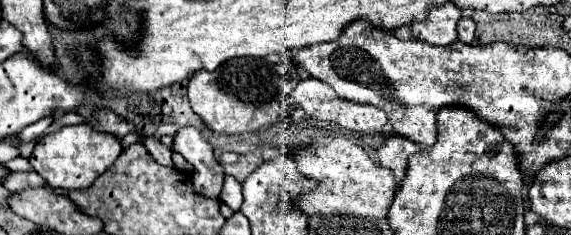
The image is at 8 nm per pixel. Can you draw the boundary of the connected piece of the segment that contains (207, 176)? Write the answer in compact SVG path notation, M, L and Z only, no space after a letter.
M182 127L174 137L174 149L192 165L192 185L194 191L210 197L220 199L222 183L224 183L224 169L214 159L212 145L196 131L194 127Z

